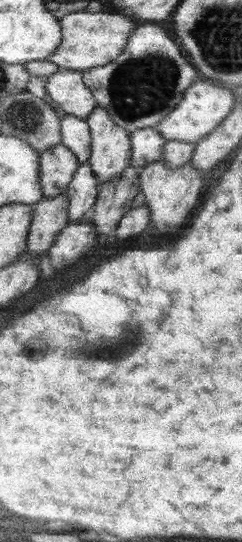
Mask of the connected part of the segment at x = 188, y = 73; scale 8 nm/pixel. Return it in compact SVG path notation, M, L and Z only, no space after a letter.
M143 24L133 33L132 39L117 60L108 65L84 71L84 80L86 85L92 86L97 105L108 109L110 117L113 117L118 125L132 132L133 159L131 165L138 170L138 173L141 174L147 165L163 159L163 147L167 139L153 127L161 124L181 103L185 89L196 79L194 68L182 57L182 49L162 27Z

